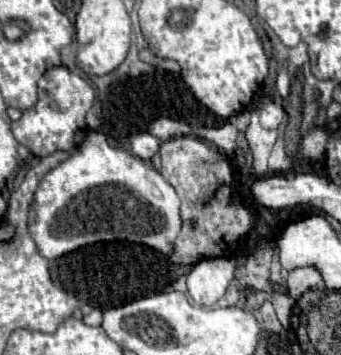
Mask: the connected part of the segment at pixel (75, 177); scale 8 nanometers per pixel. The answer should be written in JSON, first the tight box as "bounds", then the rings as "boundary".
{"bounds":[30,131,180,259],"boundary":[[[94,131],[86,135],[74,155],[42,177],[34,195],[32,211],[36,211],[36,219],[30,227],[30,235],[40,255],[46,259],[58,259],[70,251],[100,241],[130,241],[170,255],[174,239],[180,231],[180,199],[174,187],[170,187],[166,179],[154,167],[148,167],[140,157],[126,149],[110,147],[106,137]]]}

